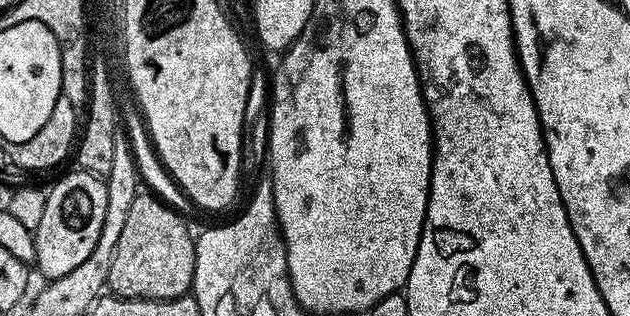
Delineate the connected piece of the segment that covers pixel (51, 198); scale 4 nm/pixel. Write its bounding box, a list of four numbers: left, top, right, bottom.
[34,169,107,280]

